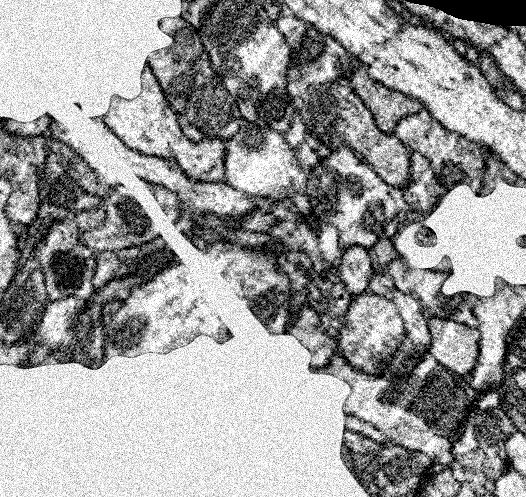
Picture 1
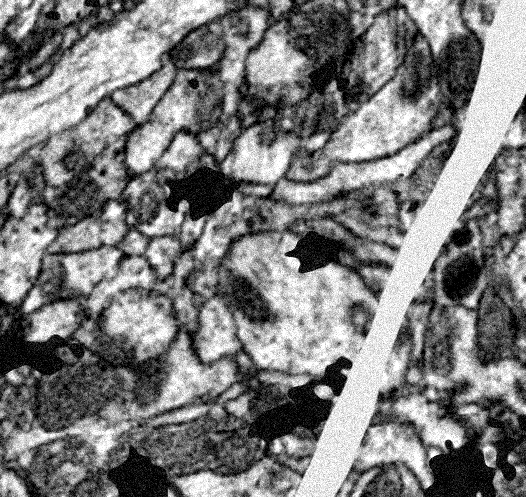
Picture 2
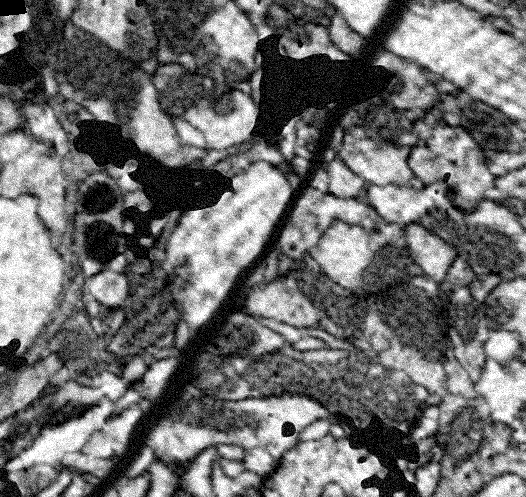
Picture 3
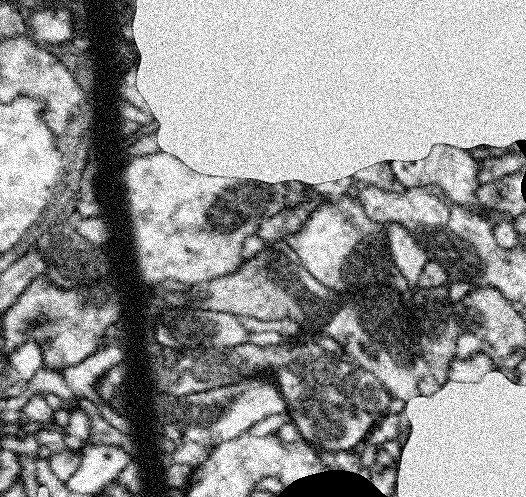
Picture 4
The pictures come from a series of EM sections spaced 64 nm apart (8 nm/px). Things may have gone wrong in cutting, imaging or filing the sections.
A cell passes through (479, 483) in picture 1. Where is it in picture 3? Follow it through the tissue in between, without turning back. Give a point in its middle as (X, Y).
(459, 383)

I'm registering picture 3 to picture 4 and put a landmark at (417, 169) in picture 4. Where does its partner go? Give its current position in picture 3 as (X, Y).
(433, 165)

